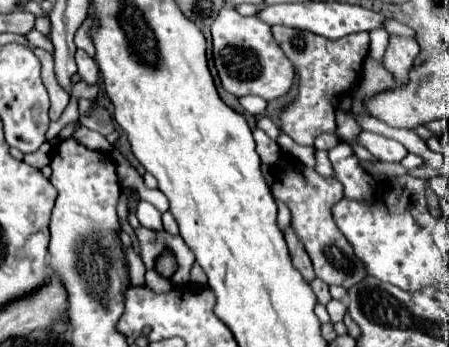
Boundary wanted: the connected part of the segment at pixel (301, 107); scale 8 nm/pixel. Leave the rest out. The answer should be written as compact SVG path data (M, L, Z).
M272 26L272 34L274 34L274 40L278 42L278 46L282 48L282 52L292 62L294 72L298 76L298 96L286 108L282 108L282 112L278 116L280 118L280 130L284 134L288 134L296 144L312 146L314 138L318 134L322 134L322 132L334 134L336 132L336 120L334 120L336 108L334 108L332 100L338 96L346 96L352 90L352 84L360 82L362 64L368 56L368 46L370 46L368 32L356 32L356 34L340 38L340 40L328 40L328 38L322 38L322 36L306 32L306 30L296 30L296 28L288 28L288 26Z

